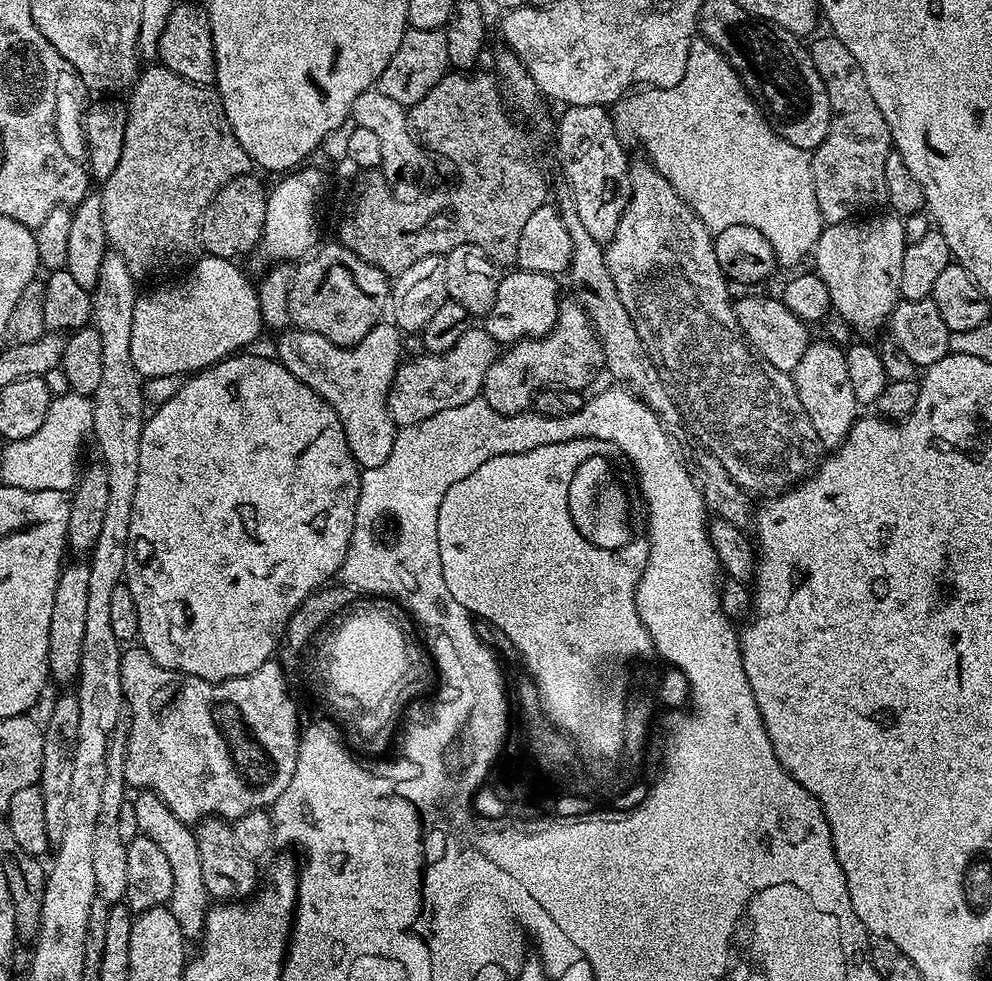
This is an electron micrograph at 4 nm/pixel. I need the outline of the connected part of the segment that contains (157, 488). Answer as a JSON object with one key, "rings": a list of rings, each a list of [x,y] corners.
{"rings":[[[233,354],[227,360],[220,360],[218,363],[210,365],[209,368],[204,368],[201,372],[189,375],[181,383],[178,394],[174,394],[174,398],[170,398],[170,402],[159,405],[153,411],[156,413],[153,416],[151,413],[145,419],[144,429],[142,430],[142,442],[138,450],[138,486],[134,490],[132,509],[130,510],[128,553],[126,554],[126,570],[124,571],[124,580],[128,585],[130,594],[134,594],[134,606],[138,606],[138,630],[140,631],[138,640],[145,650],[148,651],[150,658],[154,658],[154,662],[158,662],[158,666],[166,666],[175,672],[184,672],[187,676],[197,676],[203,680],[215,680],[217,682],[221,680],[233,680],[246,674],[254,674],[254,670],[258,670],[258,666],[262,666],[267,660],[273,659],[277,655],[284,638],[284,631],[294,614],[294,610],[298,610],[300,605],[303,604],[304,599],[312,595],[316,589],[325,587],[331,581],[328,580],[331,576],[333,579],[339,573],[350,546],[350,538],[354,530],[354,522],[356,521],[356,507],[358,506],[358,498],[360,497],[360,474],[362,469],[357,464],[354,454],[346,442],[346,434],[342,430],[342,422],[338,418],[336,411],[314,390],[310,390],[310,386],[298,382],[298,378],[294,378],[294,374],[290,374],[290,370],[286,370],[286,366],[282,366],[279,360],[273,358],[271,355],[268,355],[269,357],[244,355],[248,354]]]}

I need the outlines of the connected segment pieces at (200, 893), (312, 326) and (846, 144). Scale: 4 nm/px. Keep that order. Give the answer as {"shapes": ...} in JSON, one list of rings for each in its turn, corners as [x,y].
{"shapes":[[[[140,790],[135,795],[131,803],[134,806],[134,818],[138,818],[140,835],[150,838],[150,842],[157,843],[162,854],[166,854],[166,859],[170,862],[170,871],[174,874],[174,894],[170,894],[166,907],[178,920],[185,941],[192,942],[192,939],[195,941],[203,937],[206,914],[210,907],[206,882],[202,878],[202,861],[198,855],[195,831],[189,825],[182,823],[170,810],[170,806],[166,806],[166,802],[158,798],[158,794]]],[[[333,242],[322,248],[295,265],[288,299],[288,319],[297,329],[317,332],[330,342],[351,346],[366,338],[372,327],[381,323],[383,316],[380,315],[383,312],[385,315],[390,304],[390,280],[382,270],[378,270],[373,264],[368,264],[357,252],[339,242]]],[[[817,35],[811,41],[810,51],[814,70],[822,78],[826,86],[826,94],[830,94],[832,121],[830,130],[824,141],[811,153],[812,177],[814,178],[814,198],[818,200],[818,210],[825,225],[838,224],[844,221],[855,221],[861,214],[871,213],[871,208],[883,209],[888,203],[886,194],[886,158],[894,151],[892,135],[886,126],[886,118],[882,118],[882,110],[870,98],[870,86],[866,86],[866,78],[862,74],[862,66],[854,59],[854,54],[842,46],[837,36]]]]}

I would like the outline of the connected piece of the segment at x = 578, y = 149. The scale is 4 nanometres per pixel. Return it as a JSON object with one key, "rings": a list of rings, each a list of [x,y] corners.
{"rings":[[[605,105],[568,106],[563,109],[564,117],[560,120],[560,129],[556,136],[560,139],[560,168],[566,179],[572,183],[570,195],[578,210],[578,218],[582,218],[582,226],[586,226],[590,238],[607,242],[614,238],[618,230],[618,222],[622,222],[622,214],[630,202],[632,178],[630,175],[630,159],[624,153],[625,141],[616,135],[616,127],[612,121],[611,111]]]}

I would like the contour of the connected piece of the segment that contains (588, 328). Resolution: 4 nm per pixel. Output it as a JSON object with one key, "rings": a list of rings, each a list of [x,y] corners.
{"rings":[[[565,299],[556,317],[556,326],[545,336],[525,338],[503,351],[486,372],[482,398],[498,414],[519,416],[533,407],[536,396],[545,388],[588,390],[604,368],[600,339],[583,304]]]}

